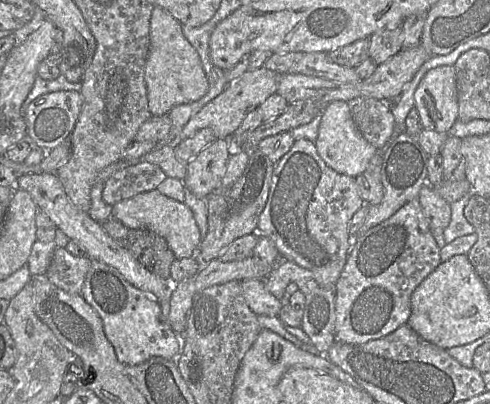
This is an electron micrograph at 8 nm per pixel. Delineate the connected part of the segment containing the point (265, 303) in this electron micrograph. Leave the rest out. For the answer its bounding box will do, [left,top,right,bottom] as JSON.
[241,279,283,317]

